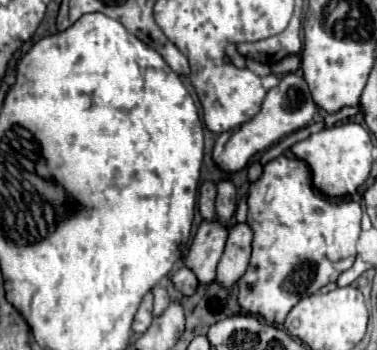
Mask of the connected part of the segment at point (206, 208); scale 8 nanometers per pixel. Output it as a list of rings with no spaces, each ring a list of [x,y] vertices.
[[[211,180],[203,182],[199,188],[199,212],[201,212],[203,220],[215,218],[215,196],[217,196],[215,182],[211,182]]]

